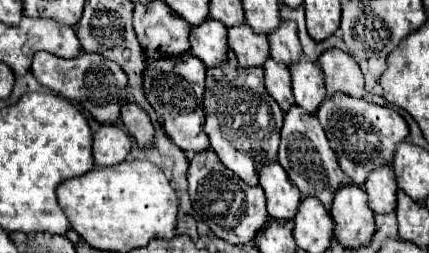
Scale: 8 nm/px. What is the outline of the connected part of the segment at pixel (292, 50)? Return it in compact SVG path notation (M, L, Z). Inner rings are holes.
M283 21L279 29L269 35L269 47L271 47L273 59L277 59L279 63L285 63L287 67L295 65L303 55L301 43L297 37L297 25Z

